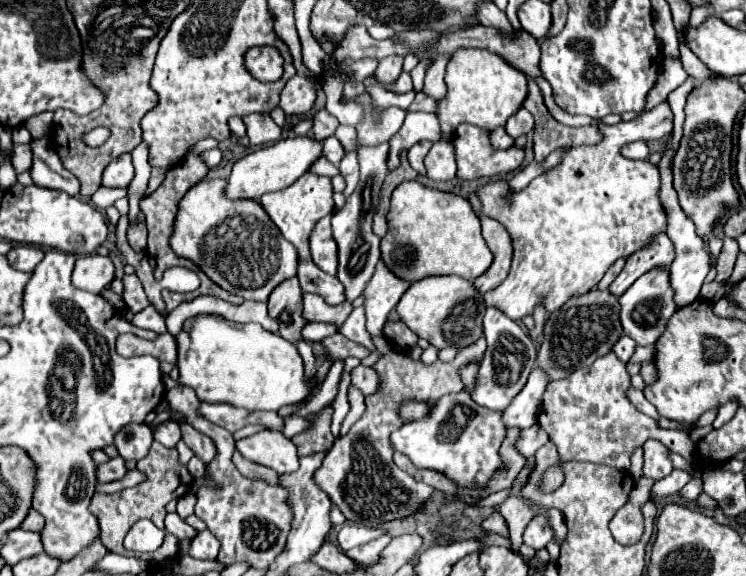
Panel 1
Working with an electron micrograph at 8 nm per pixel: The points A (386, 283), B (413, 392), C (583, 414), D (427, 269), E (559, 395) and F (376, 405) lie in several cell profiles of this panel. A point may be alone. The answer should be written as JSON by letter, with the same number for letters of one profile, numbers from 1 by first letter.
{"A":1,"B":2,"C":3,"D":4,"E":3,"F":2}

